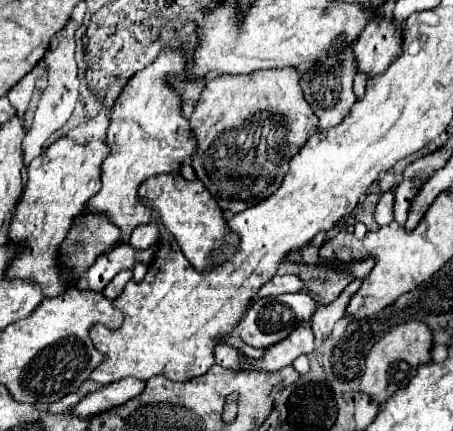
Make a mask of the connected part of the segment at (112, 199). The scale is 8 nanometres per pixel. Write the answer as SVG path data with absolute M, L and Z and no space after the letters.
M181 48L161 50L157 60L135 76L131 76L119 94L111 126L107 130L107 144L111 154L101 168L103 188L87 206L95 212L105 212L121 228L121 242L129 242L131 232L153 218L153 210L139 200L139 186L157 174L181 174L181 164L191 164L197 152L197 140L189 128L189 120L181 112L181 94L171 88L169 76L177 76L187 68L187 56Z

